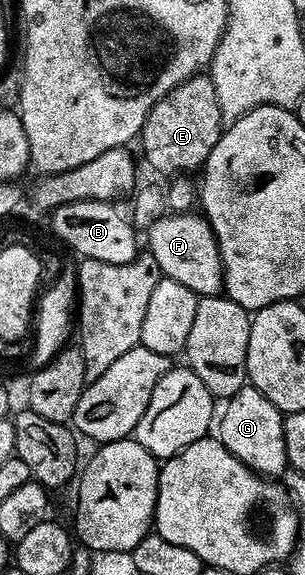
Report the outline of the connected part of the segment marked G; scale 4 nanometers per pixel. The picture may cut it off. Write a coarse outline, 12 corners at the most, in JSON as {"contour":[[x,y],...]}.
{"contour":[[257,388],[227,397],[218,439],[247,468],[289,467],[284,417]]}

